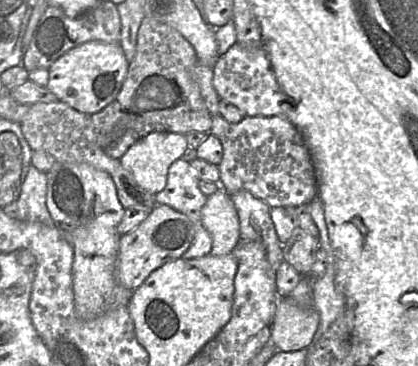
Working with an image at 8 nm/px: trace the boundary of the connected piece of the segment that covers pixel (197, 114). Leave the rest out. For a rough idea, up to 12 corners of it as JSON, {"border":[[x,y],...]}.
{"border":[[145,16],[120,92],[91,115],[120,159],[154,131],[209,133],[193,46]]}

